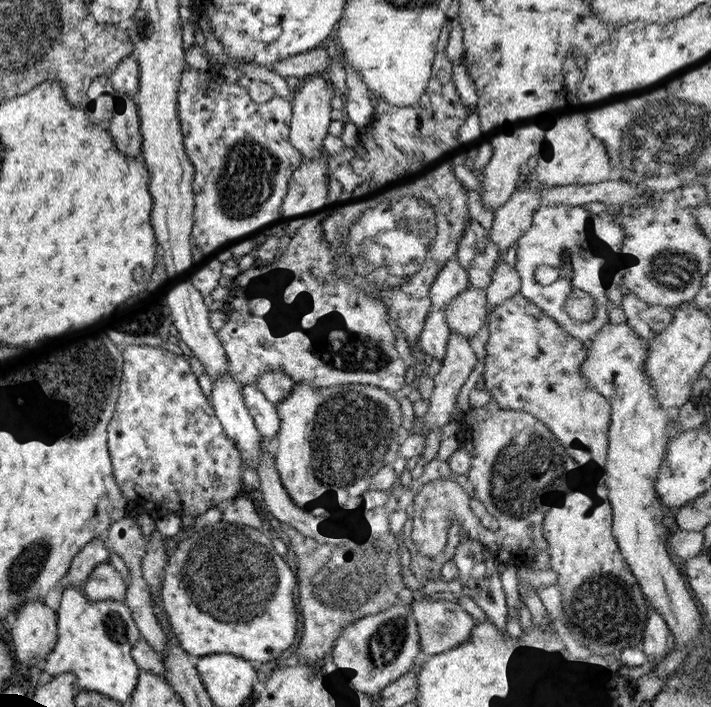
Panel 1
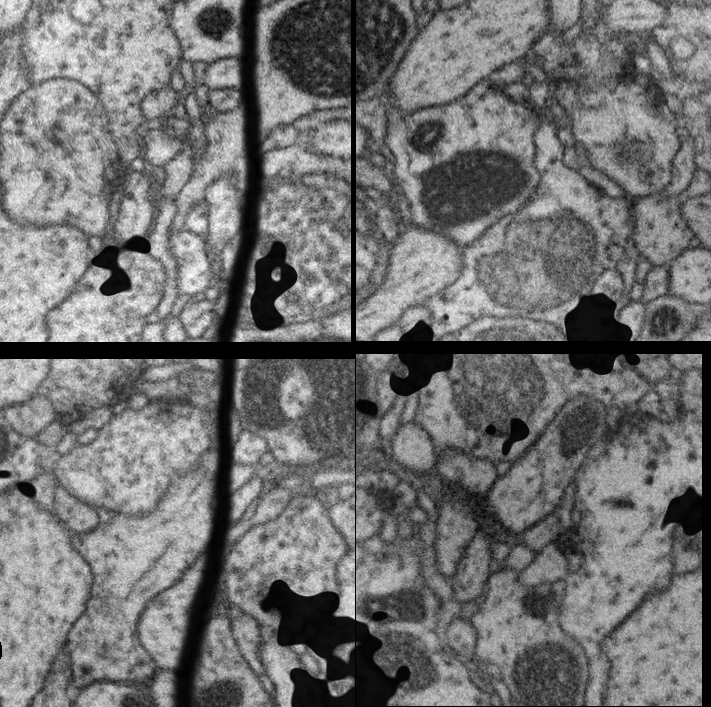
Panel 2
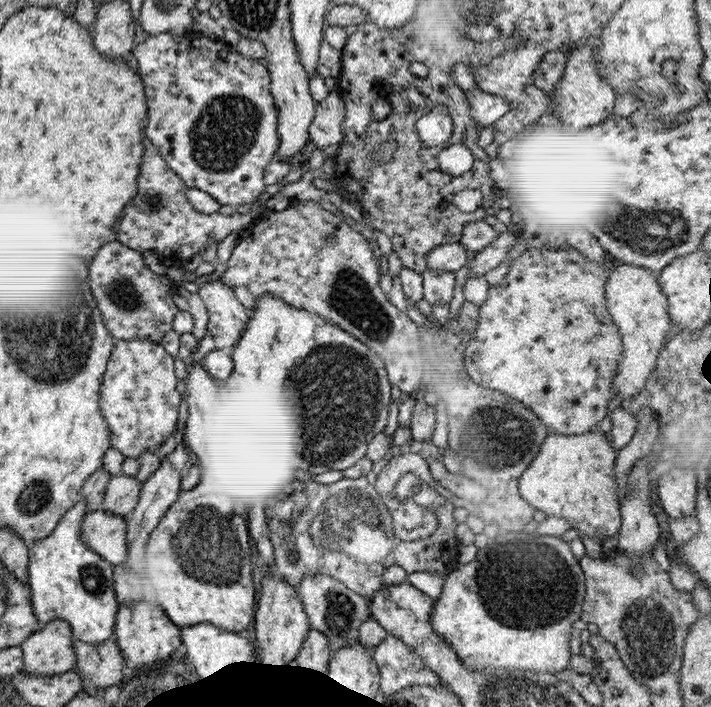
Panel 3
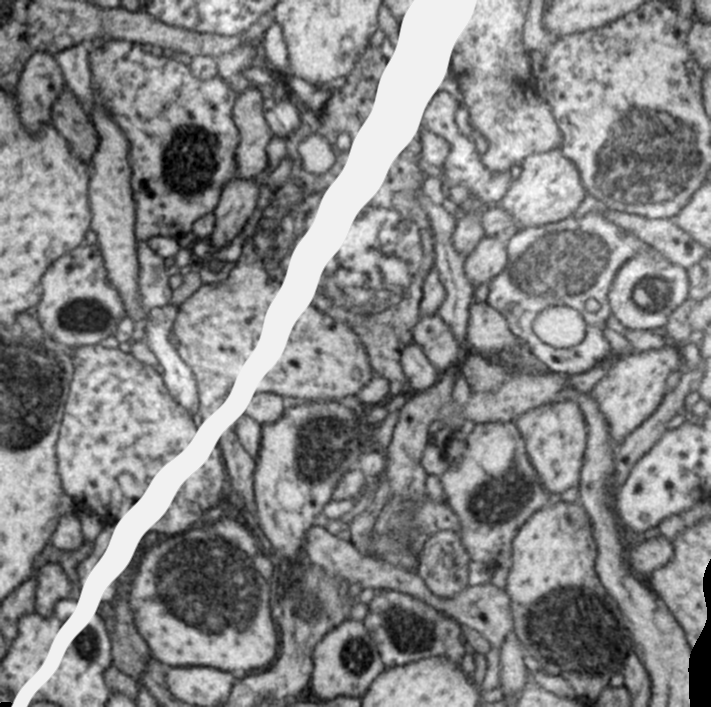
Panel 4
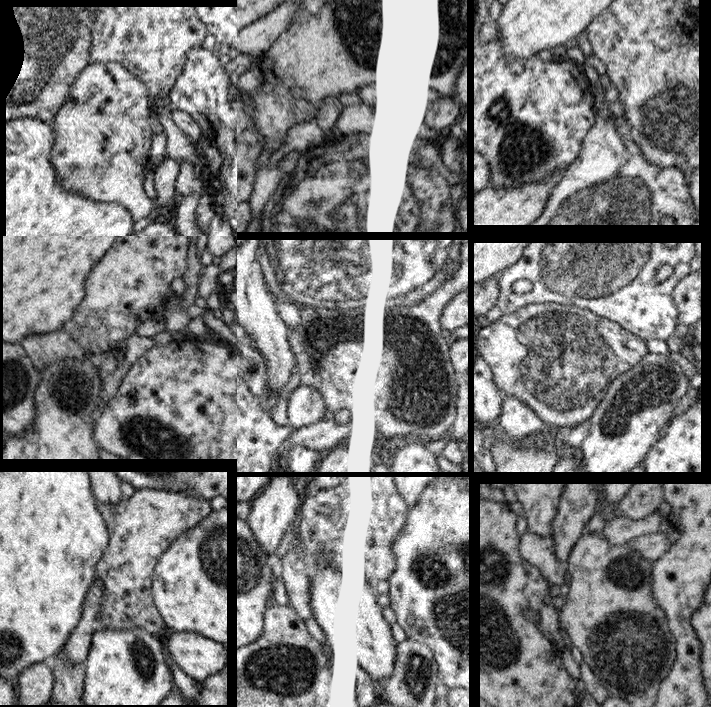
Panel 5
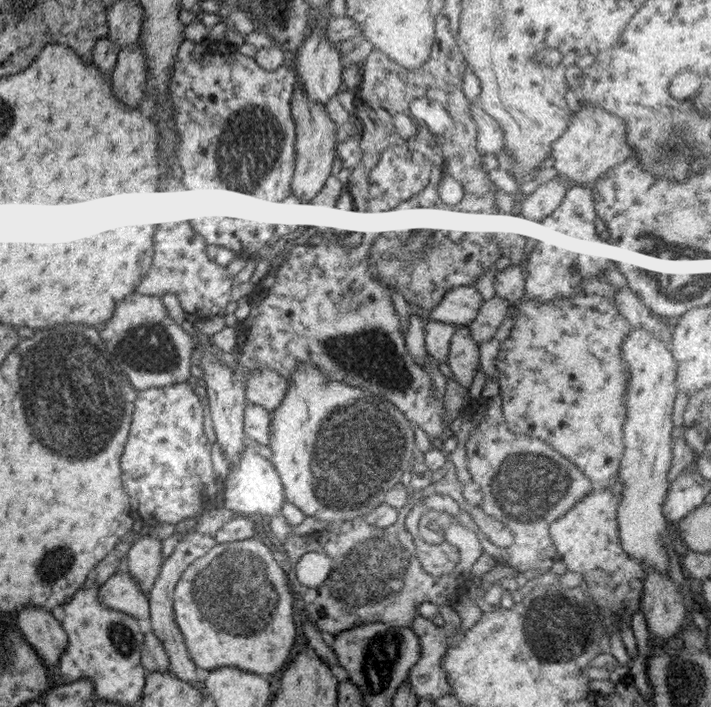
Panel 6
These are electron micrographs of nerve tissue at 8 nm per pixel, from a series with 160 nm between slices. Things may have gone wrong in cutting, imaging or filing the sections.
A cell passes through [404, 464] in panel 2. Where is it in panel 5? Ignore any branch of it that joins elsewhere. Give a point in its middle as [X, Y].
[486, 397]

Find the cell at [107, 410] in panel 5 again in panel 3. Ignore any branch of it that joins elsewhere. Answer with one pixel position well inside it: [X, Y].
[138, 397]

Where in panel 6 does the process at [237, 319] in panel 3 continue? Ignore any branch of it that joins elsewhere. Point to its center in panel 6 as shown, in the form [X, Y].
[267, 390]

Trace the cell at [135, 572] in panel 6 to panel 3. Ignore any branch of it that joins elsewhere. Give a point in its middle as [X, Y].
[122, 494]

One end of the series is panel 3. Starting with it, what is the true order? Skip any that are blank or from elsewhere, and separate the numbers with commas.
3, 6, 1, 4, 5, 2

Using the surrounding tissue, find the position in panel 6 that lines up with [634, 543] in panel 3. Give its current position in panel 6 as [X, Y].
[667, 582]

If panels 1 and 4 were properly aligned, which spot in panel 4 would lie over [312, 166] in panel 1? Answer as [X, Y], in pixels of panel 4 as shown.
[260, 141]

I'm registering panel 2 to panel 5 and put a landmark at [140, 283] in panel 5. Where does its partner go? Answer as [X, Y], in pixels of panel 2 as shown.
[119, 317]

